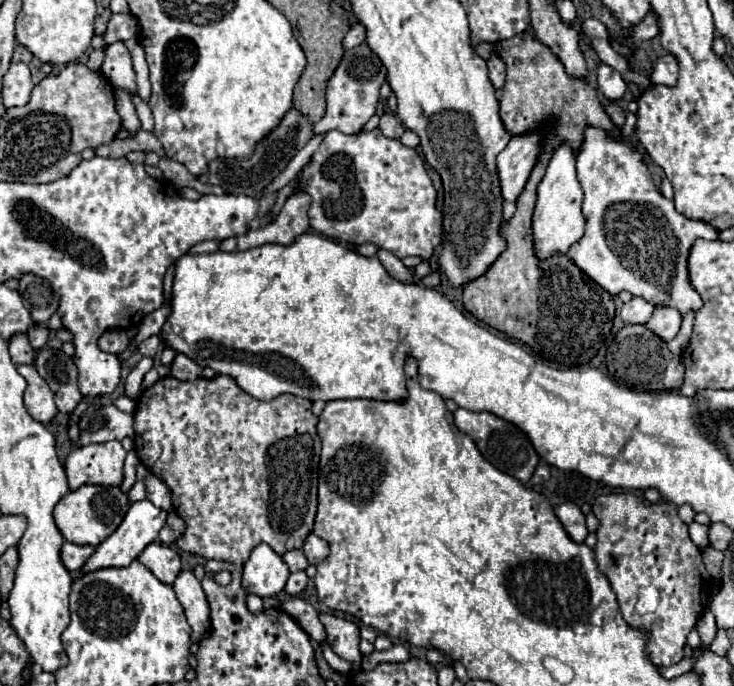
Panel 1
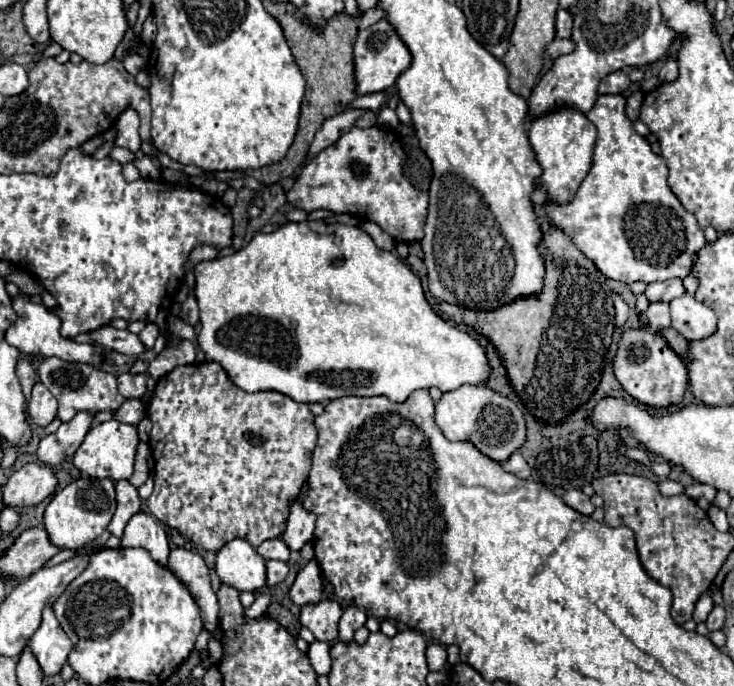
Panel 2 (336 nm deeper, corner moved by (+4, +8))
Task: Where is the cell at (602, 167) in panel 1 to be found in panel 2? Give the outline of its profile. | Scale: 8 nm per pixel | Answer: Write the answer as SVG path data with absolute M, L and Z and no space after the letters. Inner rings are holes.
M599 96L595 106L585 114L597 128L597 142L593 154L593 166L587 178L581 182L577 196L565 208L555 208L545 204L547 216L555 226L565 230L573 244L599 268L599 272L609 280L619 282L661 282L669 278L687 278L699 248L705 246L703 230L697 224L695 216L689 214L681 202L673 196L667 186L667 164L661 156L651 152L649 142L639 136L625 116L625 98L617 96Z

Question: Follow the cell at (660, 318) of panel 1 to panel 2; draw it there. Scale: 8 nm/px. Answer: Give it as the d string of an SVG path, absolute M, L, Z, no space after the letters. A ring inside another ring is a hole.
M691 294L669 302L673 328L687 340L701 340L717 330L717 316L711 308L697 302Z

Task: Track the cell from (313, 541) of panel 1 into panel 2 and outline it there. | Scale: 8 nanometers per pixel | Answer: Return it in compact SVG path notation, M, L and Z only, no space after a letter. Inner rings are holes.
M293 502L287 520L287 530L283 534L283 540L289 546L289 550L301 550L307 542L311 542L313 530L315 530L315 516L305 512L301 502Z

